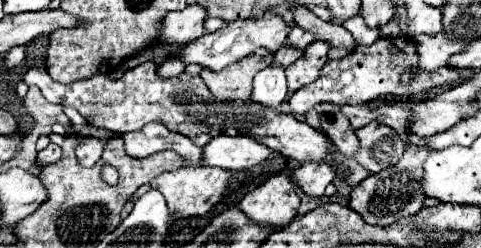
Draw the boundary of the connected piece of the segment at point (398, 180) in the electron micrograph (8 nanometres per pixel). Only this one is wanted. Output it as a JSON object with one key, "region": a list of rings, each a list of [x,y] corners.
{"region":[[[425,141],[409,143],[405,149],[405,155],[393,165],[393,169],[385,169],[381,173],[365,177],[357,187],[351,191],[351,203],[349,207],[371,225],[391,225],[403,217],[409,217],[413,213],[419,213],[423,209],[425,193],[423,193],[423,163],[429,157],[431,149]]]}

